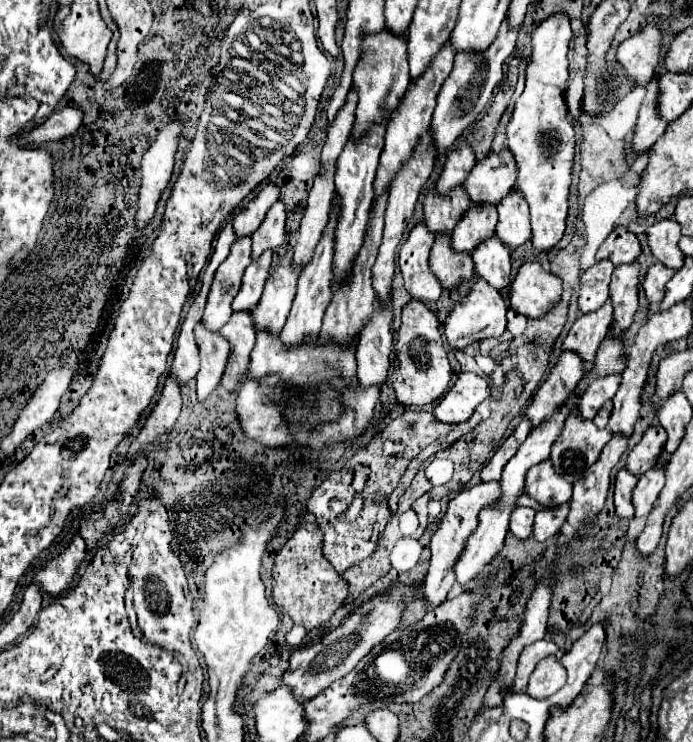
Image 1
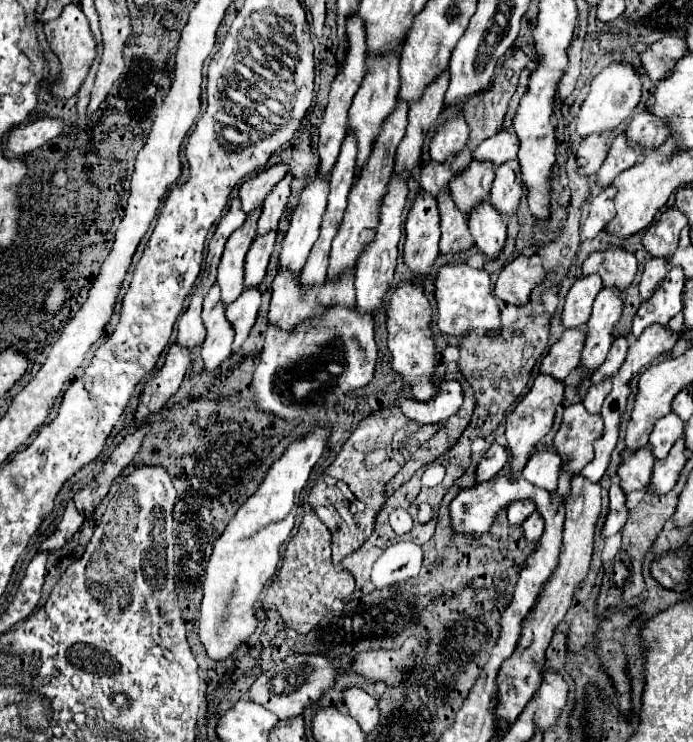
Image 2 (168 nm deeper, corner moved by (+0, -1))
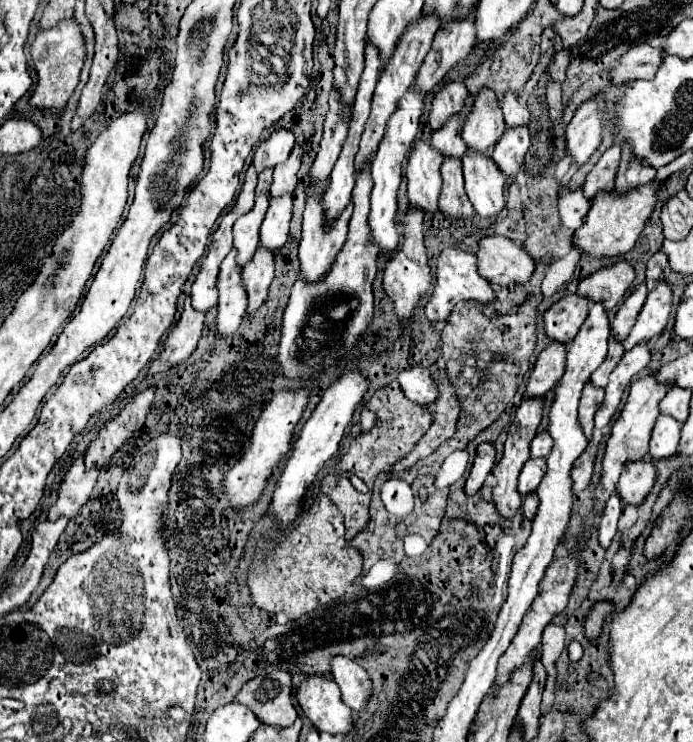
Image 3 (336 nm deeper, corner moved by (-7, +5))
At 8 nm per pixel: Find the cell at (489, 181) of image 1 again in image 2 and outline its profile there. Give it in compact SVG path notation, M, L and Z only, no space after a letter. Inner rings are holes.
M501 129L493 137L485 139L475 149L473 157L475 159L491 159L497 167L499 163L505 163L507 159L517 159L517 151L519 151L519 137L509 129Z

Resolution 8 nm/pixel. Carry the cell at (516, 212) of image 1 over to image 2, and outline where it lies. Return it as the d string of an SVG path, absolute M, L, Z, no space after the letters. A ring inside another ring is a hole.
M505 161L495 169L495 179L491 185L491 203L505 217L517 213L519 199L523 195L523 181L519 161Z

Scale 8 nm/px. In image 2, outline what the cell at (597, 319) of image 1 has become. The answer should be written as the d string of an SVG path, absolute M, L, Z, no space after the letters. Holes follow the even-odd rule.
M583 329L565 331L563 337L549 349L547 357L543 357L539 373L549 375L557 381L563 381L577 365L579 365L579 351L583 349Z

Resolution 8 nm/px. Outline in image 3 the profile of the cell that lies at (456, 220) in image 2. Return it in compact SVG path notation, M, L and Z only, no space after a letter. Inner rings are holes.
M446 157L442 163L442 193L440 193L440 209L448 219L470 219L474 215L474 207L464 191L462 163L458 159Z

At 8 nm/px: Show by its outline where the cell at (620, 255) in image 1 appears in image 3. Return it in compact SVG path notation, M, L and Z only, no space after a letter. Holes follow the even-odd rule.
M620 259L614 265L598 269L594 273L590 273L586 279L582 279L578 285L578 295L586 295L592 301L604 303L606 309L610 311L612 307L616 307L622 301L626 289L634 281L634 277L636 277L636 273L634 273L632 261Z

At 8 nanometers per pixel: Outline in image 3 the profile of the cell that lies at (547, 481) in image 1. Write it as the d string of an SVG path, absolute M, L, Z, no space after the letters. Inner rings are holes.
M544 431L544 433L538 433L534 437L534 441L530 443L530 457L548 457L550 455L550 449L554 447L554 441L552 437Z

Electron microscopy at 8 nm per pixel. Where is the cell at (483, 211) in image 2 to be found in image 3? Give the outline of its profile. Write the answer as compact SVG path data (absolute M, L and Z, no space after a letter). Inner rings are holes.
M466 151L462 159L464 179L466 179L466 195L474 205L476 213L486 217L504 217L506 215L506 197L504 185L506 177L500 173L498 165L480 153Z

